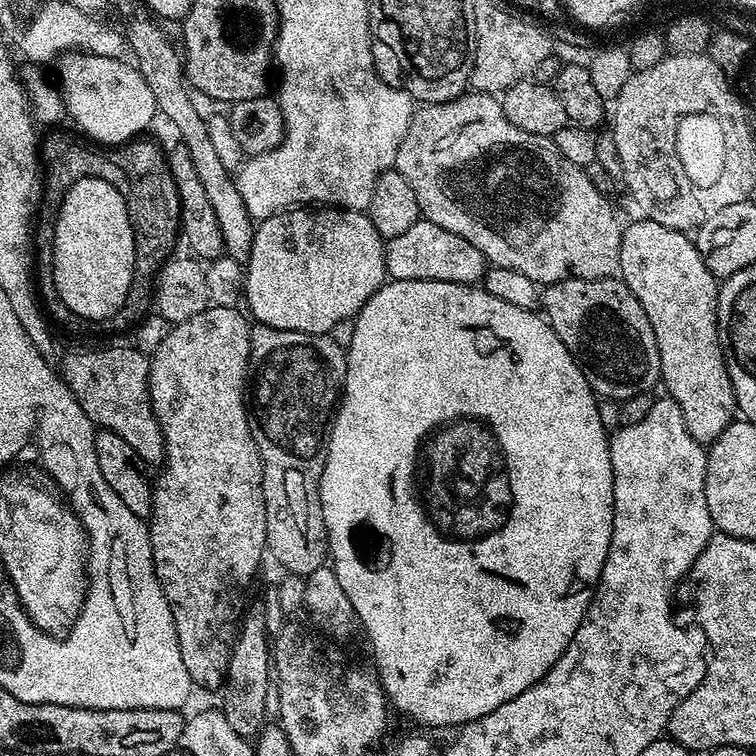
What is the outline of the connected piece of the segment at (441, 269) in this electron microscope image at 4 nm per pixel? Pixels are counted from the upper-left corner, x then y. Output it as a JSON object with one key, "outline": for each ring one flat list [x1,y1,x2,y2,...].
{"outline":[[423,218,410,226,406,234,398,234,387,241,384,261,388,267,387,275,392,280,433,280,476,286,483,281,486,271,486,261,478,246]]}

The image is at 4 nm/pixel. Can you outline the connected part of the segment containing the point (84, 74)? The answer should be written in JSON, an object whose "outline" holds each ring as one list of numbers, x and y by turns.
{"outline":[[77,51,66,52,58,60,58,88,63,93,67,115,86,135,104,144,123,145,147,133,144,131,148,123,158,116,154,94,150,94,146,78,142,78,140,71,126,61]]}

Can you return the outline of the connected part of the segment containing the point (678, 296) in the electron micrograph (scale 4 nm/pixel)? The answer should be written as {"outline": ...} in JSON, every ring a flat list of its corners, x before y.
{"outline":[[647,218,639,219,629,228,627,225,623,229,618,276,624,281,630,294,638,298,642,310,646,310,646,318,650,318,650,326,658,342,662,384,663,387,668,387,667,395,679,406,689,434,698,443,708,446,733,423,734,413,737,411,732,383,724,365,724,352,720,349,720,332,716,328,718,277,706,270,706,262,689,233,662,226]]}

